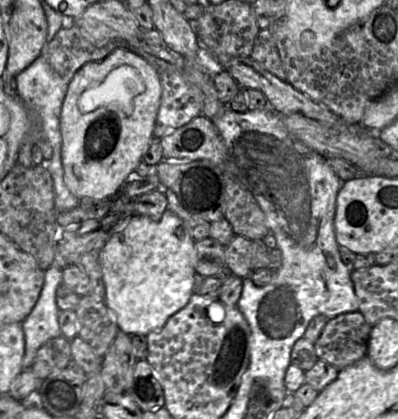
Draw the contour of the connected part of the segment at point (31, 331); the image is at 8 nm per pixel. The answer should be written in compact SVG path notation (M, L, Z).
M54 264L44 270L40 296L31 312L21 322L25 336L23 368L30 367L38 349L44 343L62 335L58 321L60 309L56 303L56 290L62 283L62 270Z

